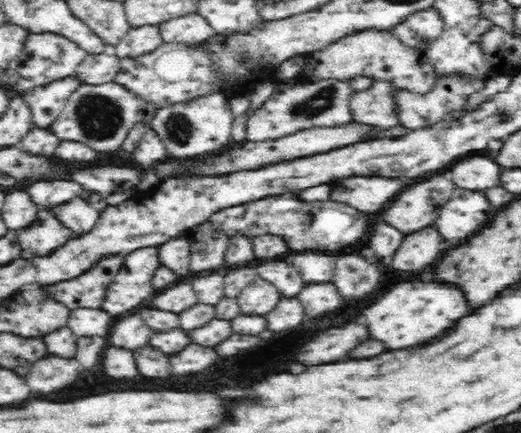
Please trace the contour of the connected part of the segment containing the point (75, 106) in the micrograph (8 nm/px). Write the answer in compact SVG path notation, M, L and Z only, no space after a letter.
M117 81L101 85L82 83L69 97L63 113L49 127L61 141L80 142L97 151L122 151L131 129L140 124L149 126L158 108Z

